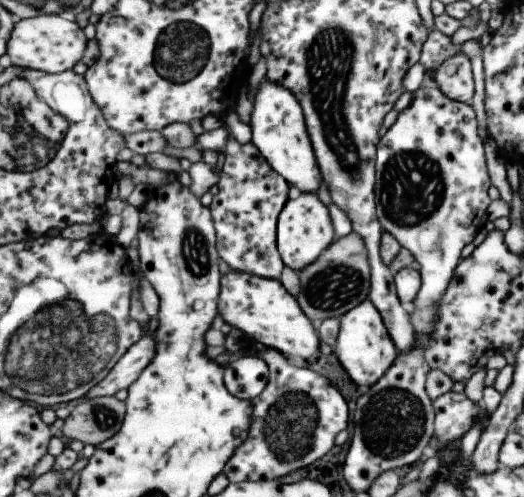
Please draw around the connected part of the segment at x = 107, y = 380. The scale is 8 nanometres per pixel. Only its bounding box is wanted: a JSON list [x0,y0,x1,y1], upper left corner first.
[86,335,155,399]

